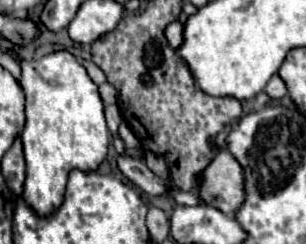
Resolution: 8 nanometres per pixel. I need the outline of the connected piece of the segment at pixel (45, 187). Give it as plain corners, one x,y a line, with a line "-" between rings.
66,49
52,51
40,61
22,63
22,89
26,93
26,125
22,131
24,155
26,155
26,183
22,197
38,215
54,213
64,201
64,189
70,169
96,171
108,153
108,127
104,117
104,103
98,85
90,79
86,67

